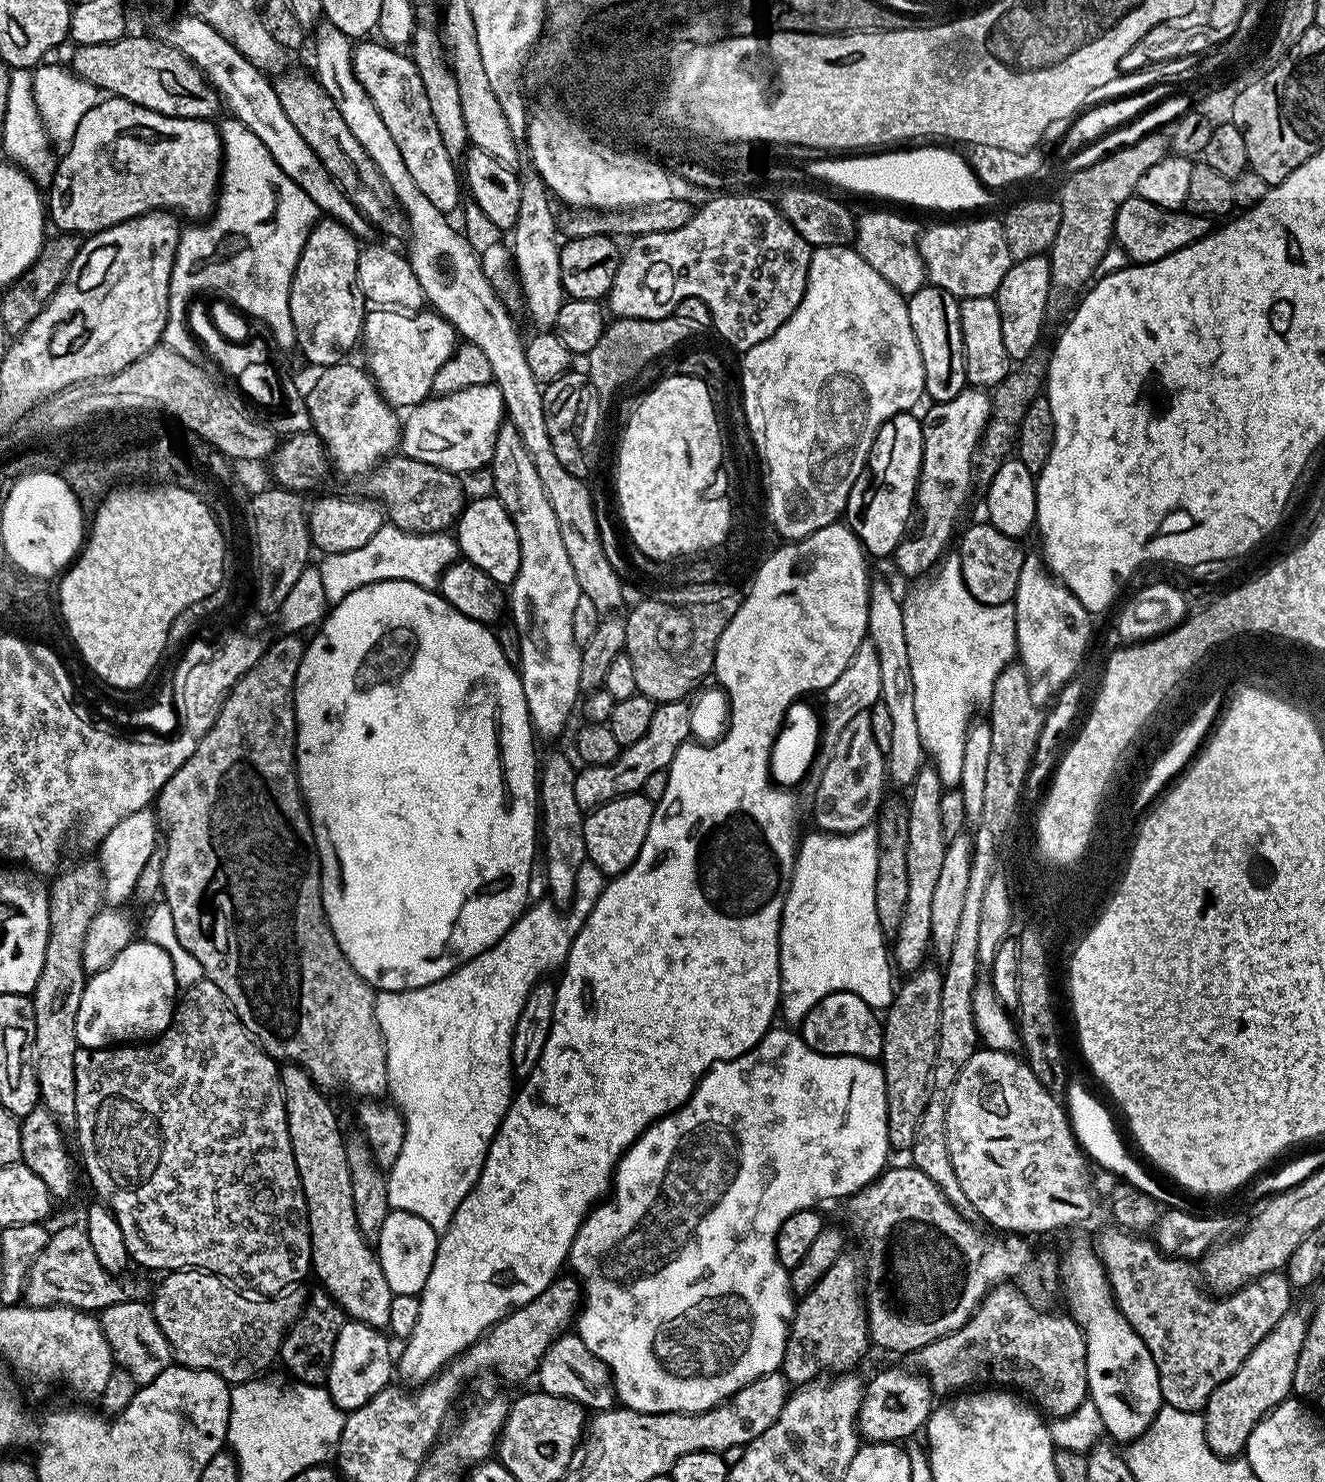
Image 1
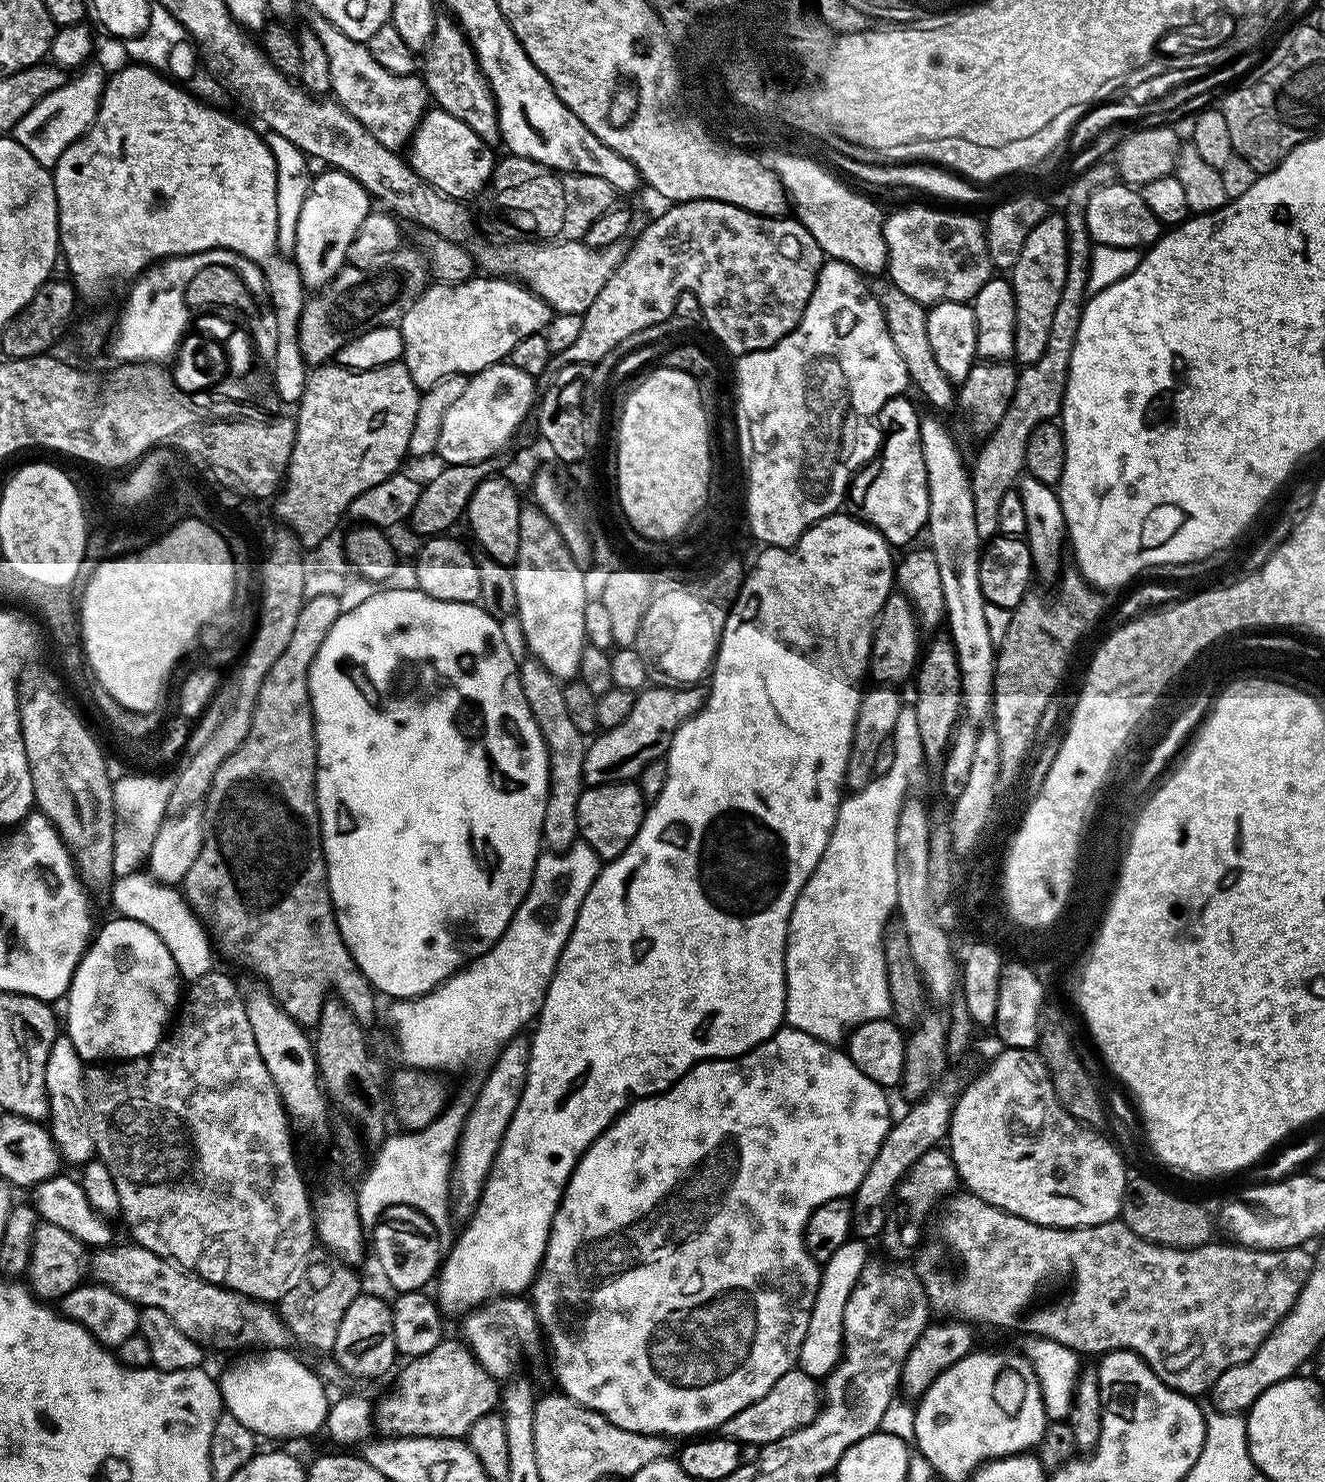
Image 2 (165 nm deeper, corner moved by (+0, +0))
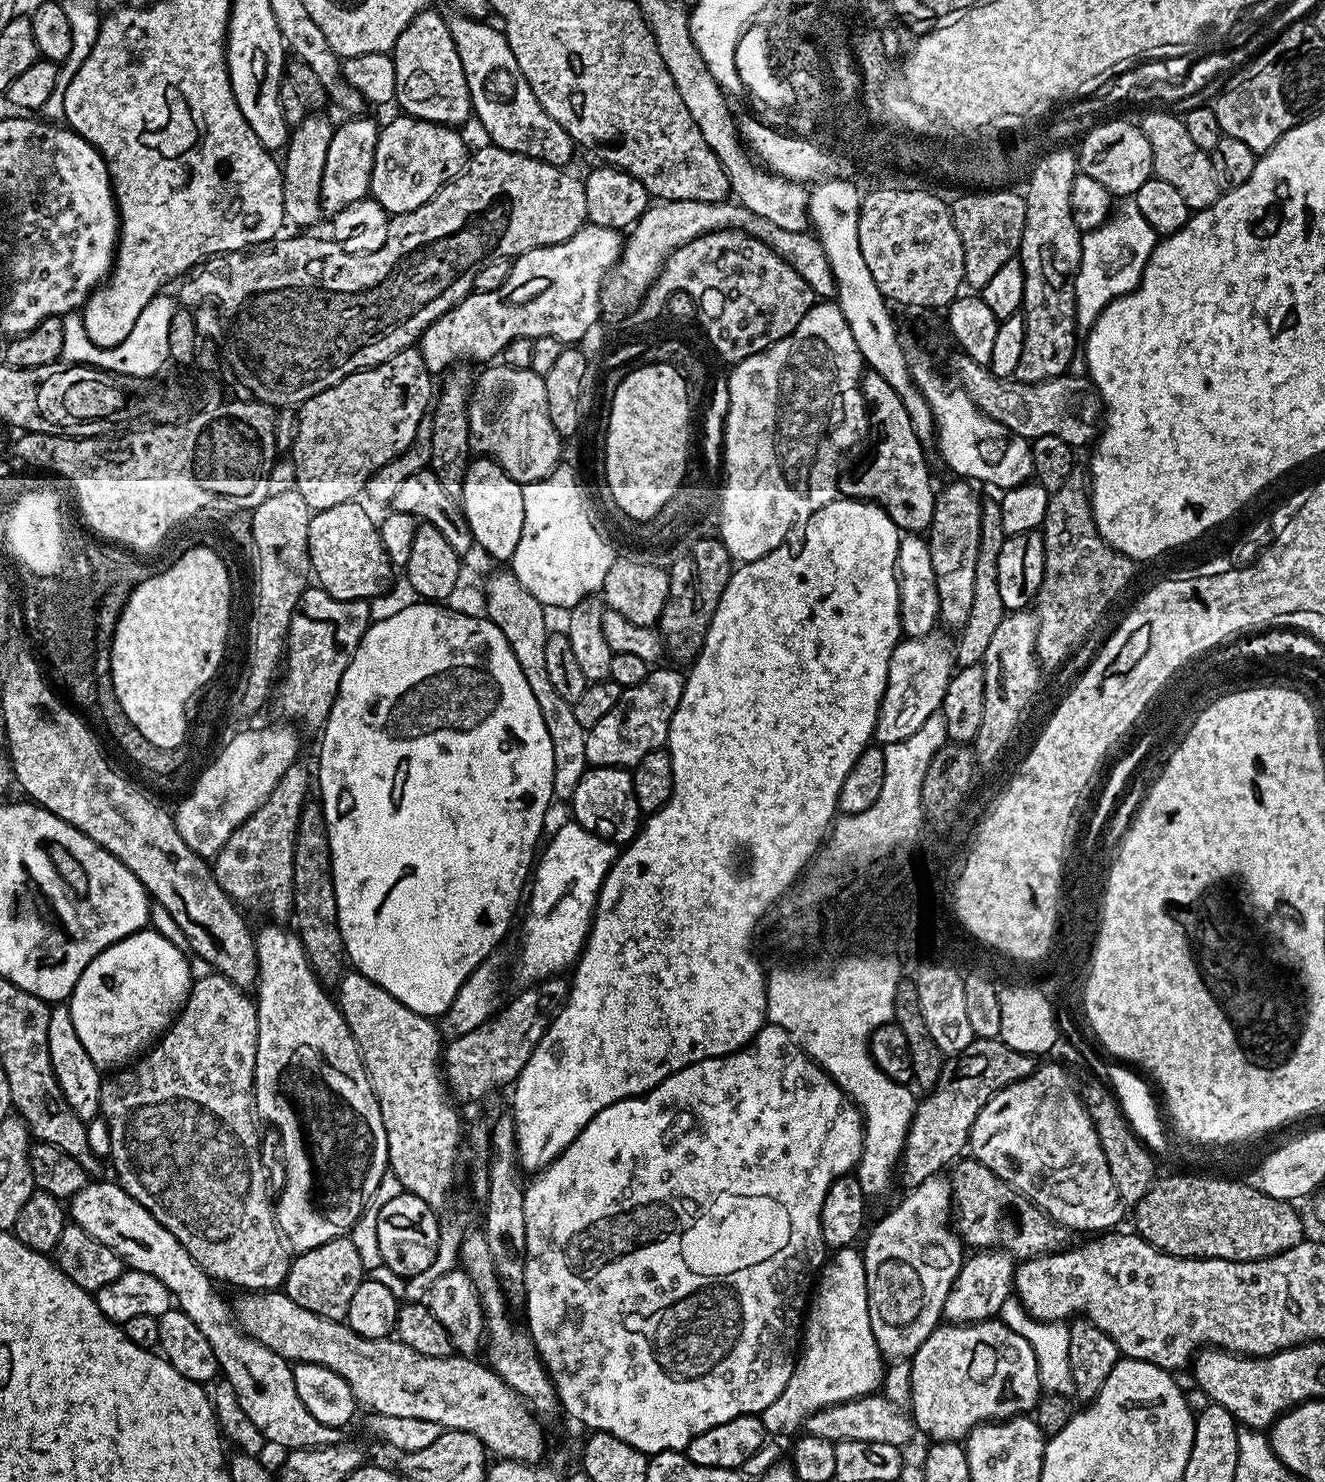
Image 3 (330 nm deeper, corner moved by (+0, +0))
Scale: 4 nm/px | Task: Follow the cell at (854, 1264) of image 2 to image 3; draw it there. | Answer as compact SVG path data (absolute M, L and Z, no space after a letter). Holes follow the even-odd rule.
M855 1247L835 1249L827 1257L826 1263L814 1284L810 1303L806 1309L806 1319L802 1324L802 1347L798 1352L795 1368L786 1382L786 1390L762 1413L765 1433L792 1432L803 1425L809 1416L818 1410L841 1404L847 1400L857 1400L859 1396L870 1396L877 1391L884 1376L884 1364L880 1347L870 1330L870 1310L866 1290L866 1266L863 1255Z

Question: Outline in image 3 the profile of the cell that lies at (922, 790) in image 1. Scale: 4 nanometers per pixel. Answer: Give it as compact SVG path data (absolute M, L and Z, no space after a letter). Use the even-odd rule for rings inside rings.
M956 478L953 481L953 484L939 489L932 527L927 529L926 539L938 586L939 623L945 629L959 630L966 626L966 618L970 618L970 605L974 599L974 569L978 563L978 538L982 532L982 500L981 497L976 497L976 492L972 489L975 487L967 479Z

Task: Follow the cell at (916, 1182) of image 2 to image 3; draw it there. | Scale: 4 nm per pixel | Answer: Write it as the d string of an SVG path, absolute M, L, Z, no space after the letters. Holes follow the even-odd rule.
M975 1158L964 1159L955 1161L950 1183L954 1228L967 1247L969 1244L972 1250L1007 1249L1017 1261L1022 1261L1065 1251L1073 1243L1069 1229L1051 1220L1038 1205L998 1178L994 1170L982 1166Z

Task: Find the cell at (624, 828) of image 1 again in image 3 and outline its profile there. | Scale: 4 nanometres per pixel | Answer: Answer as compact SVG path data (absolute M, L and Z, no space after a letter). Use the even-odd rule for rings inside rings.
M592 766L585 770L572 795L570 812L575 823L581 824L587 832L617 846L631 844L642 827L642 813L634 798L632 774L628 768Z

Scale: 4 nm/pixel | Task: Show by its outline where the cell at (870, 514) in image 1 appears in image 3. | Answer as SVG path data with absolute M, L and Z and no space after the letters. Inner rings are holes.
M869 371L862 380L862 391L866 405L866 424L872 427L872 453L868 461L853 476L841 475L838 481L838 492L841 497L863 500L880 505L884 513L895 522L897 528L908 534L920 534L932 527L932 515L936 505L937 493L932 492L932 480L928 477L928 464L924 461L925 445L920 443L918 434L914 434L914 426L910 422L910 414L906 414L906 406L902 406L902 398L877 372Z

